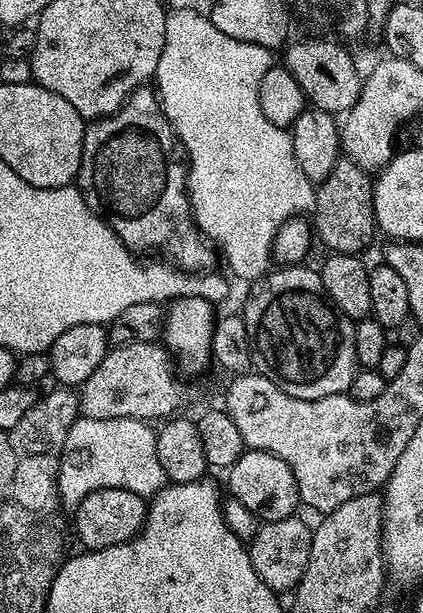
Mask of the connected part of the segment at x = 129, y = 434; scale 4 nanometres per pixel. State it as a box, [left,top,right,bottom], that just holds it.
[58,416,166,508]

